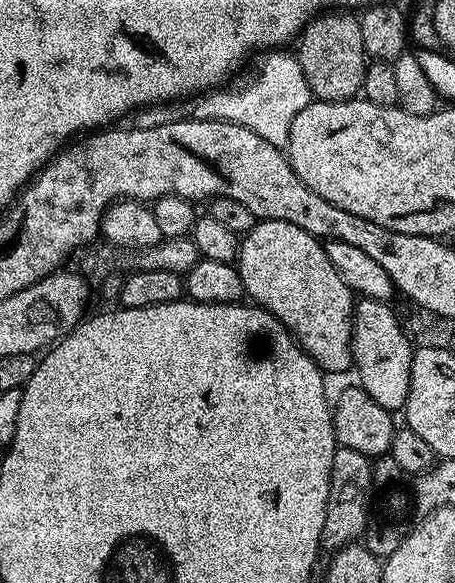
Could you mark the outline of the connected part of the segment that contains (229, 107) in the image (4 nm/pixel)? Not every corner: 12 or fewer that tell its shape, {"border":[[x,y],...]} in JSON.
{"border":[[292,51],[194,95],[192,119],[235,122],[285,146],[314,99]]}

